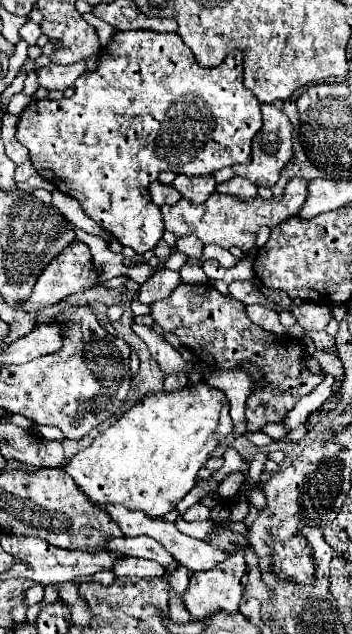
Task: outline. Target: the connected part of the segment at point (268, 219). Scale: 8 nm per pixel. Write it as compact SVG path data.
M294 177L288 181L288 185L284 187L284 193L280 197L272 197L272 199L262 199L262 197L254 197L254 199L238 199L234 195L220 195L220 193L212 193L210 199L206 203L190 203L186 199L180 199L176 205L162 205L162 221L164 221L164 229L172 231L176 237L184 237L184 235L196 235L202 243L216 243L224 249L240 247L244 253L248 253L254 247L256 241L256 233L262 225L266 227L276 227L282 221L286 221L288 217L294 217L300 213L302 203L308 197L308 189L306 189L308 181Z

